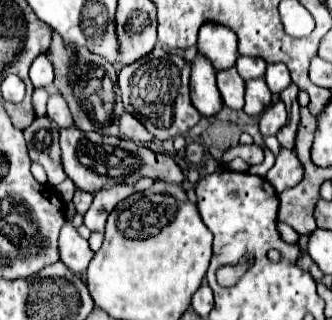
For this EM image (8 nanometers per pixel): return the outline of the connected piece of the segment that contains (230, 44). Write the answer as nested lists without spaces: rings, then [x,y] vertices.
[[[207,22],[199,30],[199,40],[197,40],[197,50],[211,60],[213,68],[225,70],[231,68],[237,60],[237,36],[231,32],[231,28]]]

